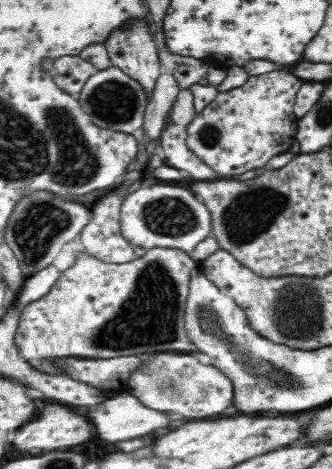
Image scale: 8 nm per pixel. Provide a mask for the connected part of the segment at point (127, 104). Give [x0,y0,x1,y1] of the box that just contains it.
[77,65,148,135]

